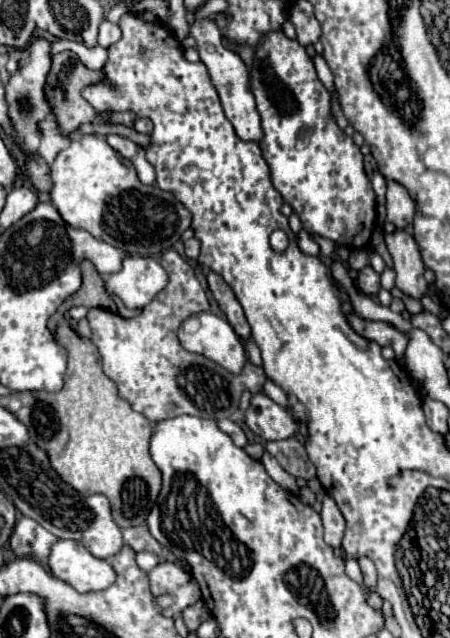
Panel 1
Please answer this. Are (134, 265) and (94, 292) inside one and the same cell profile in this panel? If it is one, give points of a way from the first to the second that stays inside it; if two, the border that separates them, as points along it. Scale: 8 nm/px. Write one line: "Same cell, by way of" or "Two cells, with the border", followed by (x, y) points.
Two cells, with the border (105, 280), (104, 287), (106, 287), (110, 295), (117, 295), (121, 298), (127, 308), (143, 310)

